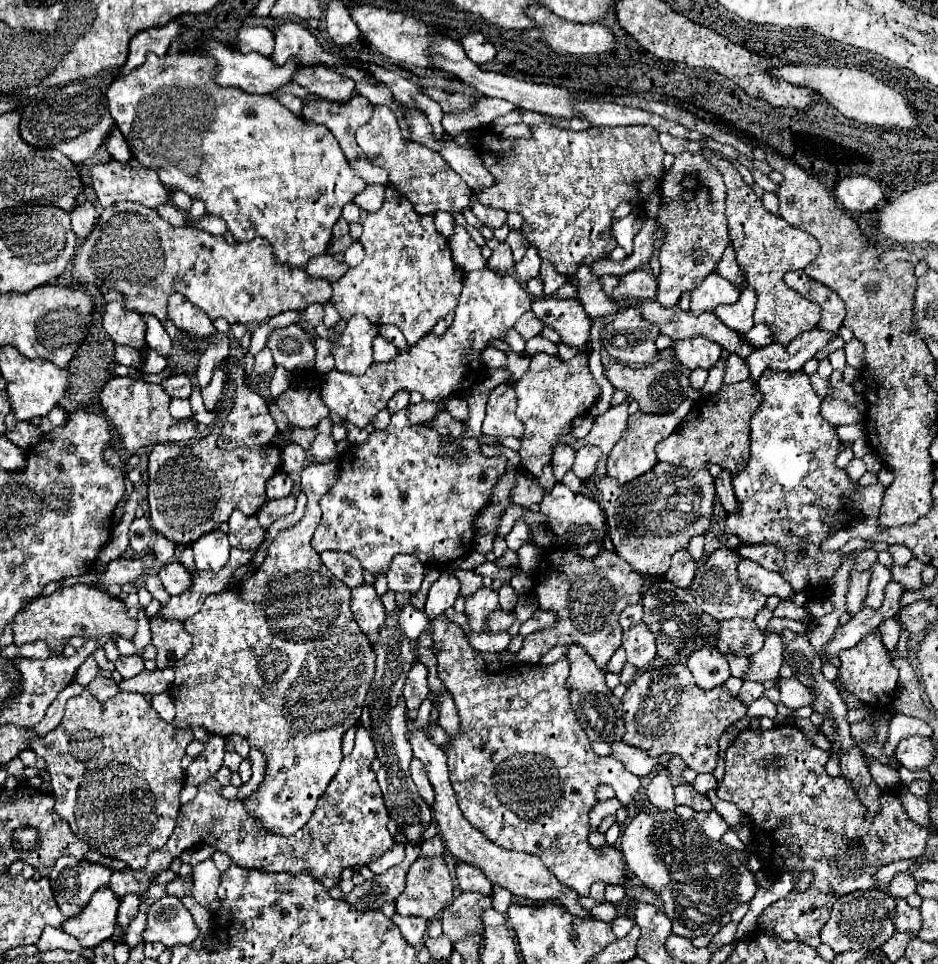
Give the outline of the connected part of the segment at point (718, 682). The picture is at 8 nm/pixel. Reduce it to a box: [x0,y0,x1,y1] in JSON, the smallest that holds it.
[688,648,730,690]

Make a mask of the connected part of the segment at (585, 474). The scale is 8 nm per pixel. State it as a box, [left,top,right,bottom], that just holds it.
[572,444,600,480]

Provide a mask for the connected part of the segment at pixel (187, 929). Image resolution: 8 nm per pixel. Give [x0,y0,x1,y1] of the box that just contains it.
[144,896,200,948]

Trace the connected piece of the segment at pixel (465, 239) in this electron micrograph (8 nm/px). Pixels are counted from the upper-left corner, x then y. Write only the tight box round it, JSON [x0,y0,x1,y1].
[448,224,486,272]

